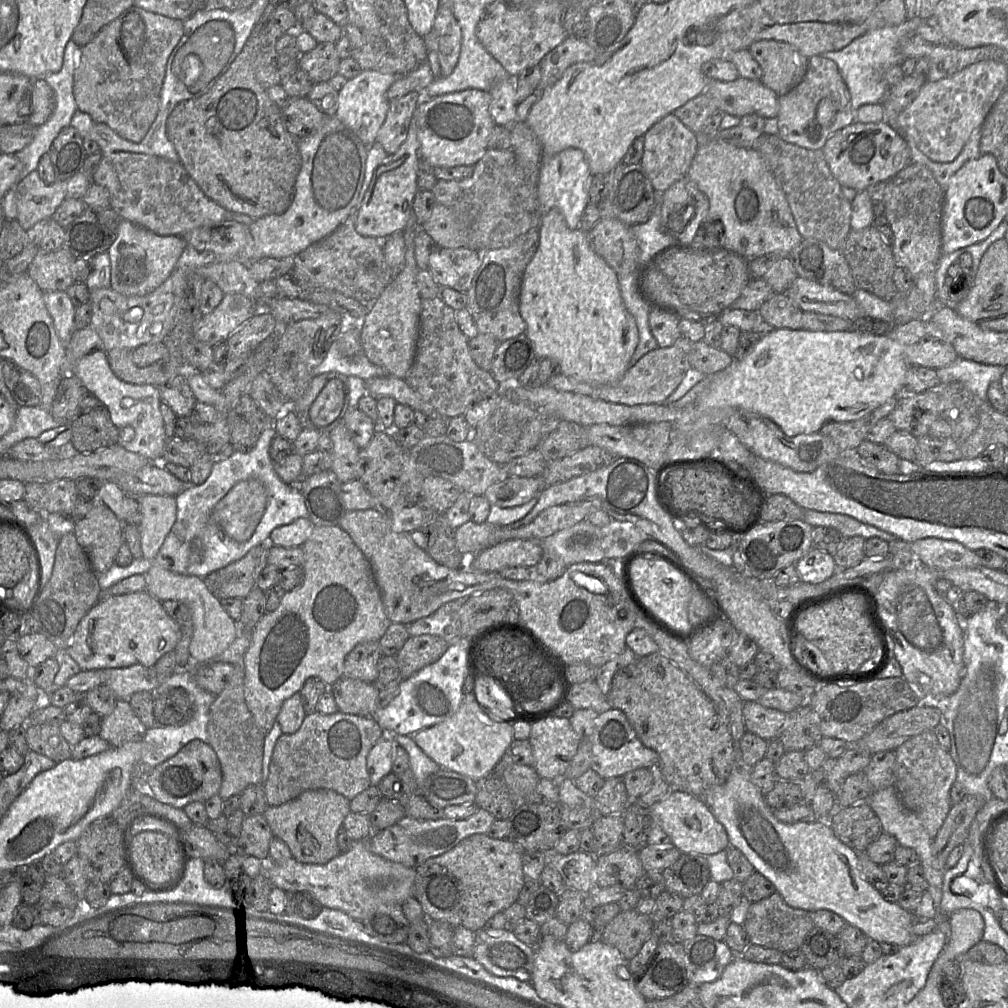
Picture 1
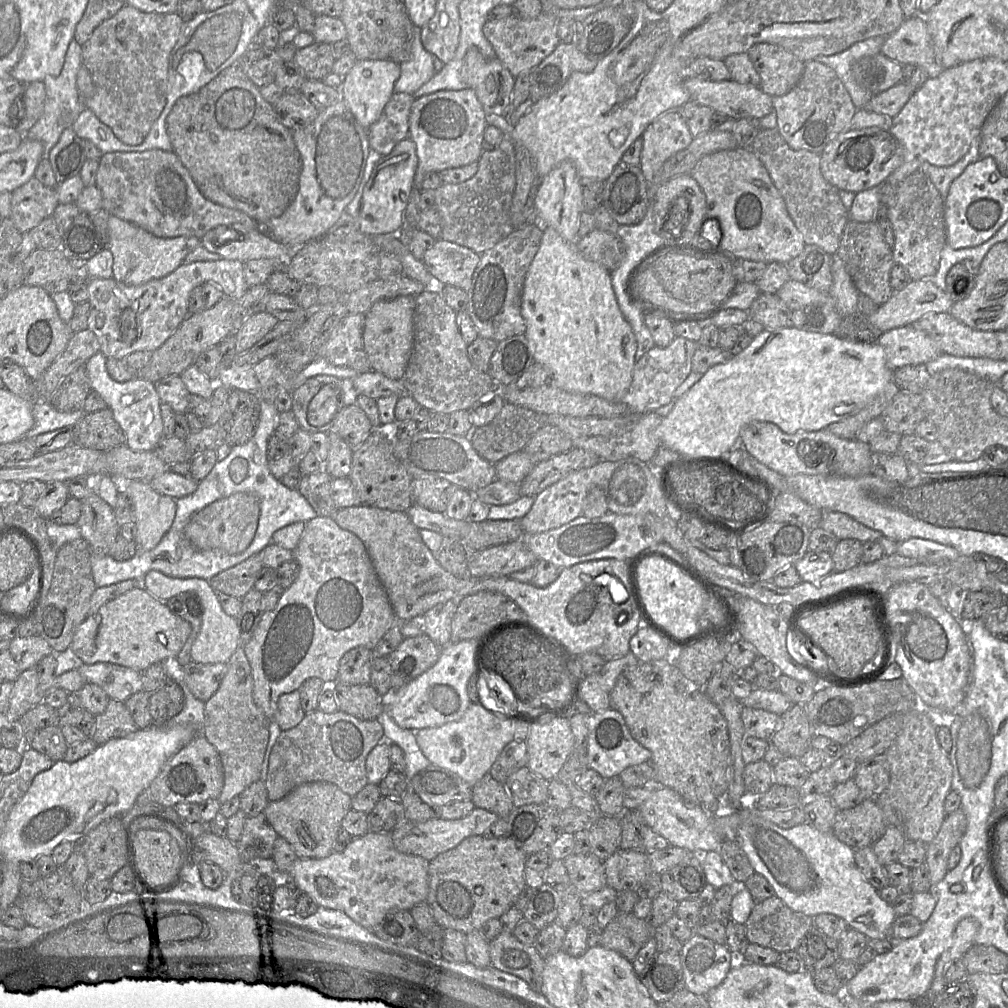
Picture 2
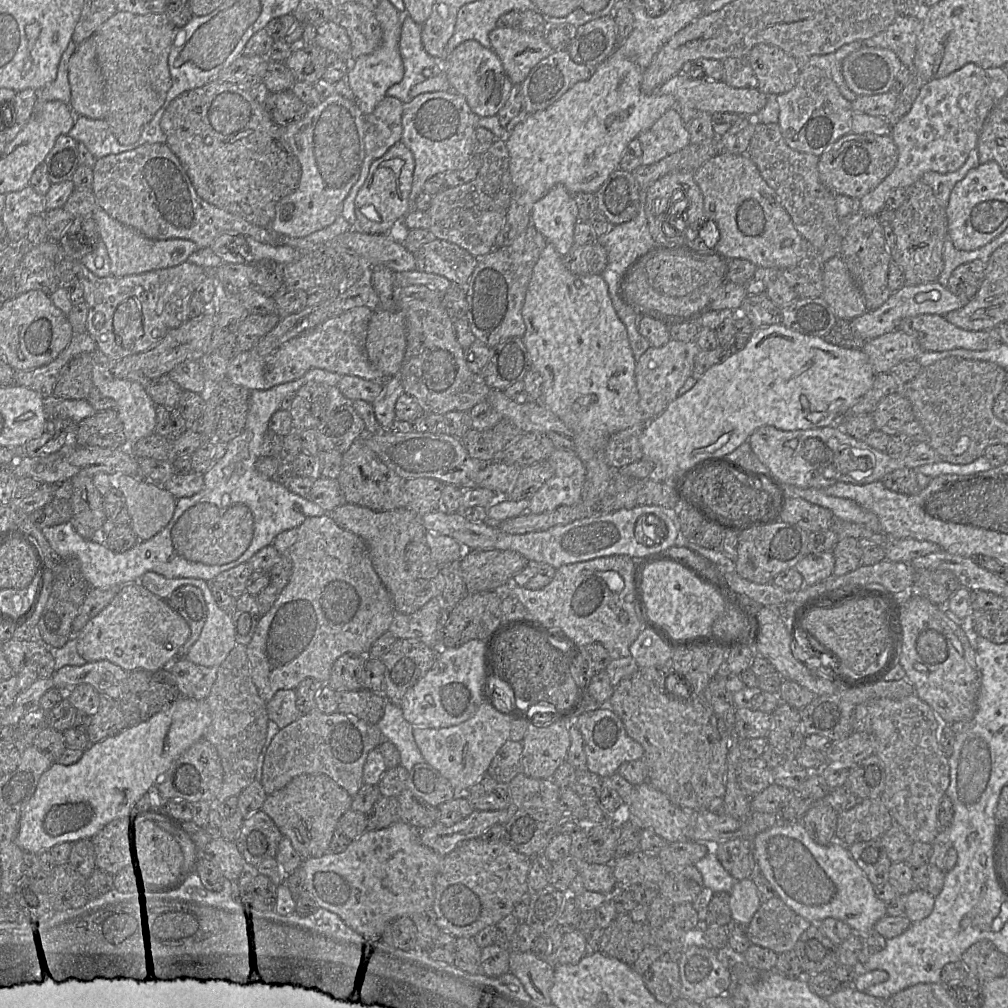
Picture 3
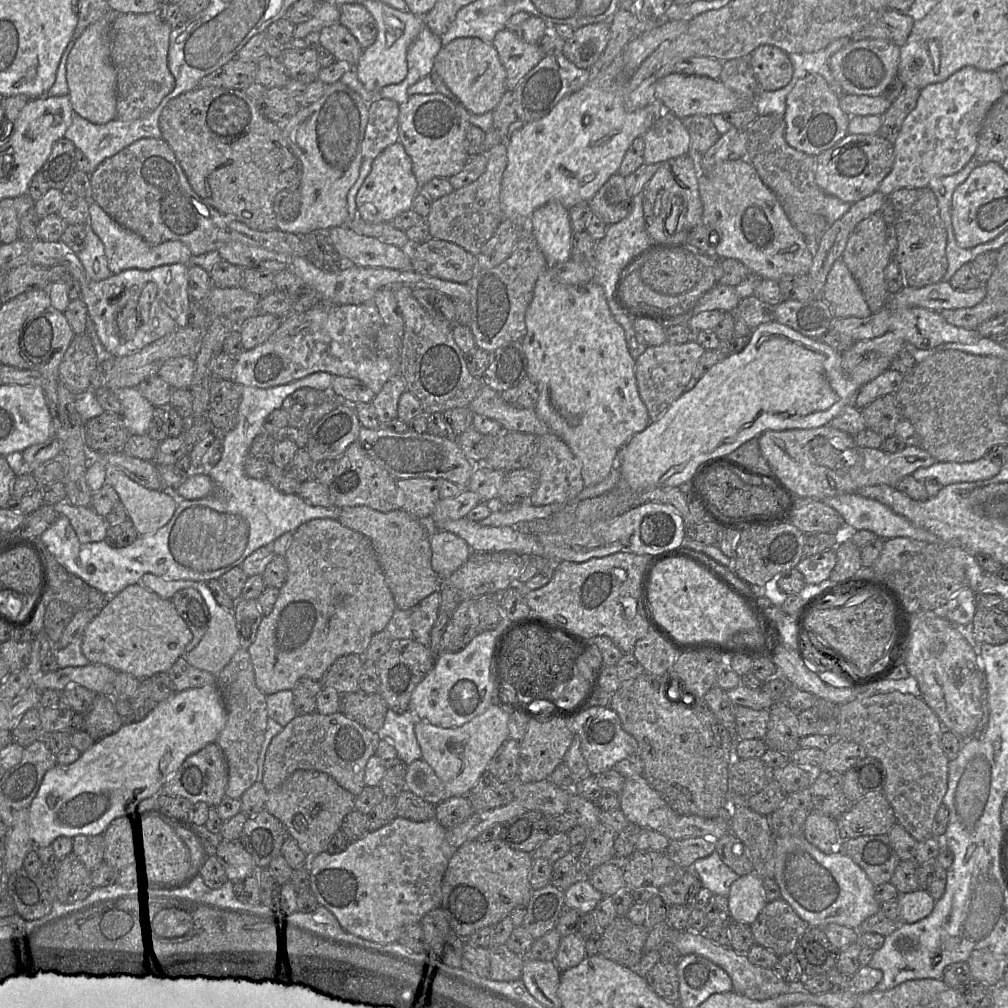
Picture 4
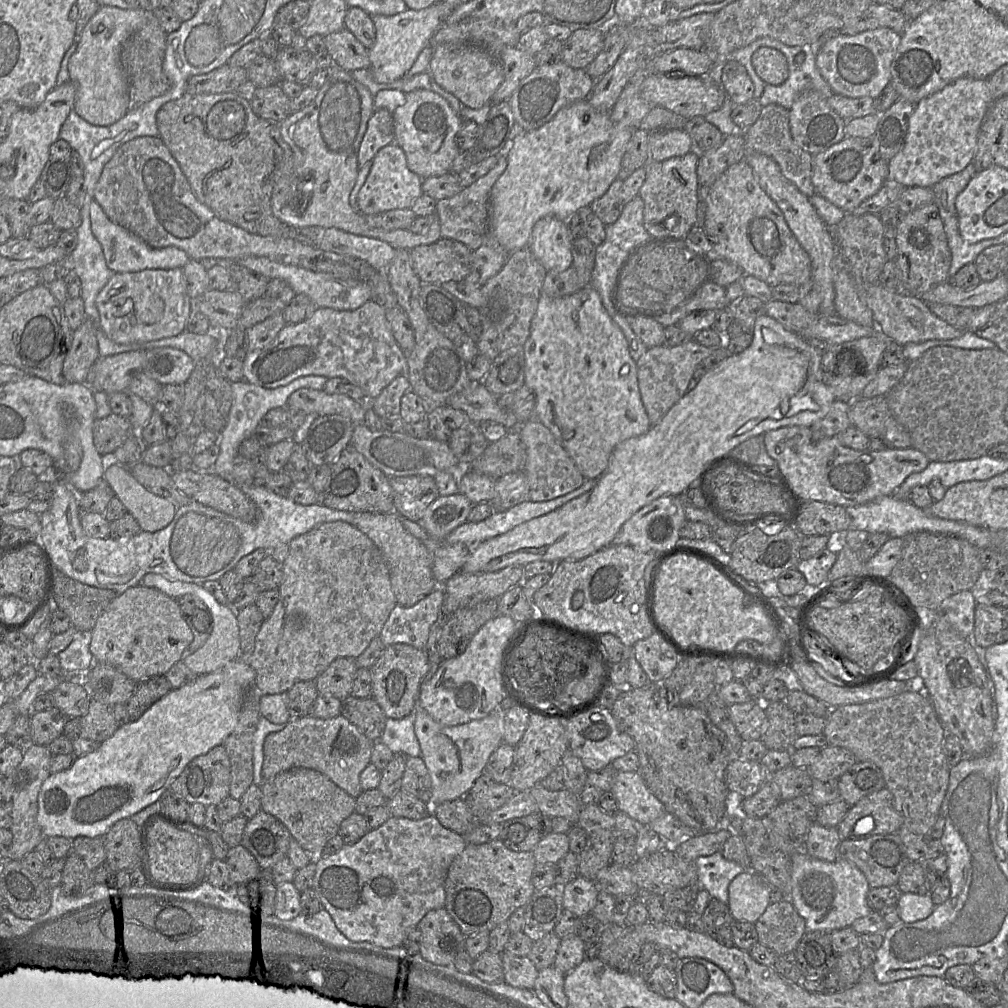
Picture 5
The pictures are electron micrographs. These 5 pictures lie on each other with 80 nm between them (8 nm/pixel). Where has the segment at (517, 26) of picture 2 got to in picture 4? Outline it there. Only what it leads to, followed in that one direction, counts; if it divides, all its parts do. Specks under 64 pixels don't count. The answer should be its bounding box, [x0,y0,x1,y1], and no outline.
[492,29,546,91]

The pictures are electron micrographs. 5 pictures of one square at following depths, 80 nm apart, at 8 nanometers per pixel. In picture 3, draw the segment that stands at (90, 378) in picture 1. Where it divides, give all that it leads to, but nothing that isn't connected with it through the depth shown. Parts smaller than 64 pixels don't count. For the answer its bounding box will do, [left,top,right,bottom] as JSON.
[92,356,156,446]

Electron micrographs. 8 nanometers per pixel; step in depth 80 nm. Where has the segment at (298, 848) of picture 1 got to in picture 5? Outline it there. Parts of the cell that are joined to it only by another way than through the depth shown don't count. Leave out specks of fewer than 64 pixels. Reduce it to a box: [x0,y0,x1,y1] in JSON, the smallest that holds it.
[261,768,356,856]

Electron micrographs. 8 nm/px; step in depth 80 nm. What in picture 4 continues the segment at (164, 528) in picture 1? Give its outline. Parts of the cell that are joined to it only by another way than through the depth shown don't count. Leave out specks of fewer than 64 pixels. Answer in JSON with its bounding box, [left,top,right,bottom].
[106,467,178,536]

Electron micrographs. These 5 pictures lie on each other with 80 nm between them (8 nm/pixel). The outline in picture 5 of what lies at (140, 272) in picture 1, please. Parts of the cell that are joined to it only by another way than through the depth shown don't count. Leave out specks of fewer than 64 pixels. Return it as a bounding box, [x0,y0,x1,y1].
[90,199,191,273]

